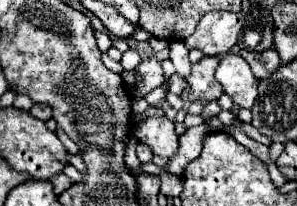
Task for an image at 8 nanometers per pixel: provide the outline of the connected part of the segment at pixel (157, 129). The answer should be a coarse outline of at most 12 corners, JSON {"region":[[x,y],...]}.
{"region":[[149,117],[133,127],[133,137],[155,155],[179,149],[175,123]]}

